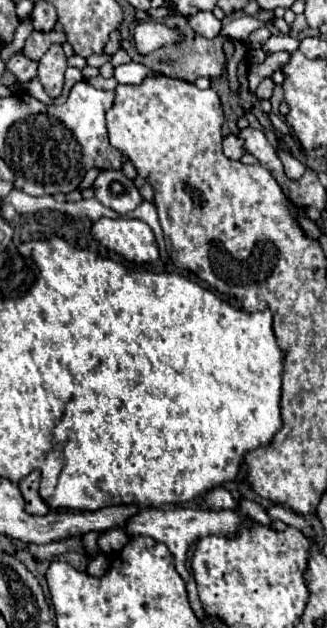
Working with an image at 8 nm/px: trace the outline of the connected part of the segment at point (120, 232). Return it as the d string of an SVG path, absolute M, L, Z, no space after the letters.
M98 219L92 225L92 235L106 249L135 264L158 259L154 233L140 219Z

